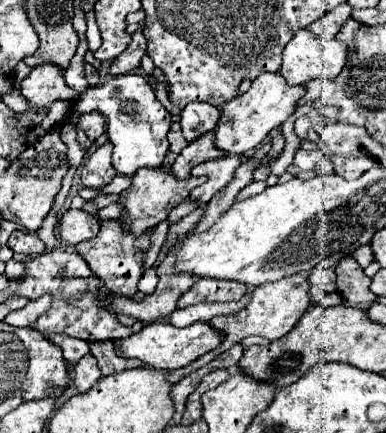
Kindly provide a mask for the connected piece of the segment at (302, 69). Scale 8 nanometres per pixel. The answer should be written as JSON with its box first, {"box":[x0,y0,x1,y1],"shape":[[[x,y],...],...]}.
{"box":[279,29,349,85],"shape":[[[299,29],[283,51],[283,65],[281,65],[279,73],[283,73],[283,77],[287,79],[289,85],[305,85],[317,77],[335,79],[347,63],[347,53],[349,53],[349,49],[347,49],[347,45],[343,45],[343,41],[339,41],[339,39],[323,41],[323,39],[315,37],[315,33],[311,29]]]}

